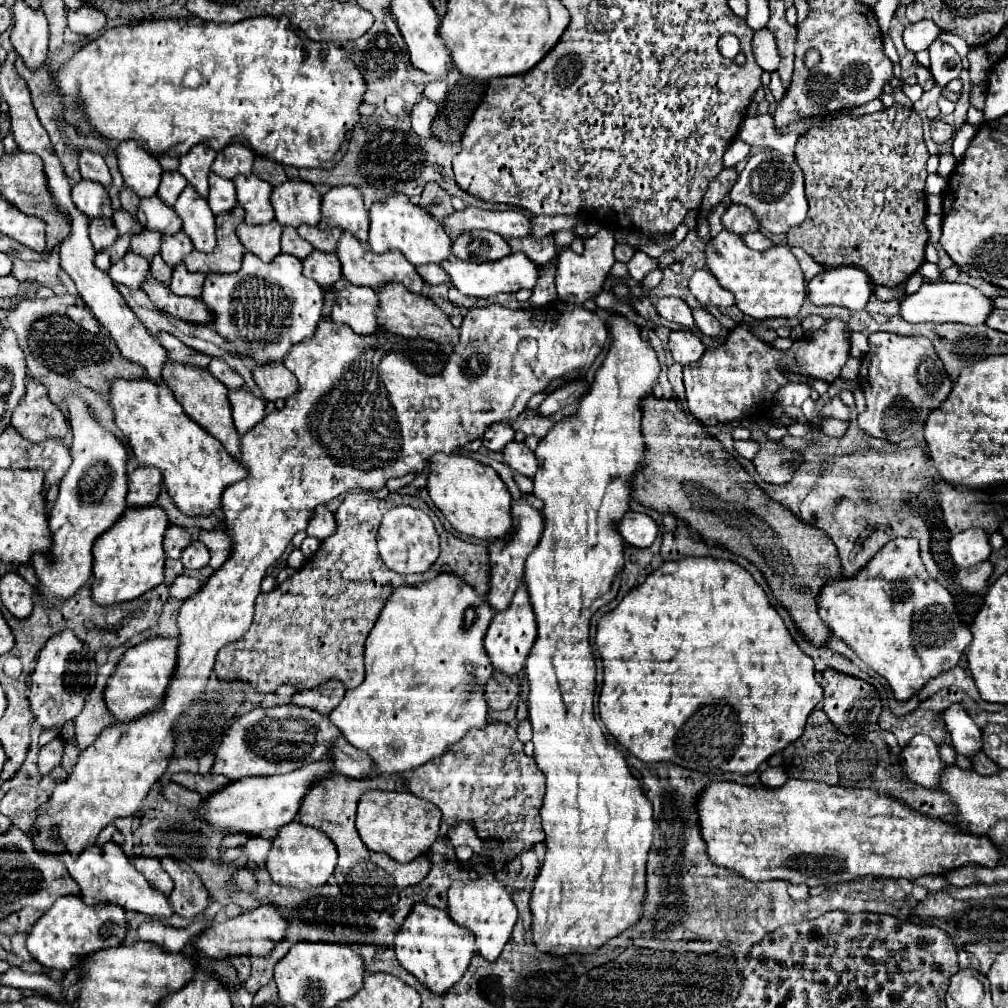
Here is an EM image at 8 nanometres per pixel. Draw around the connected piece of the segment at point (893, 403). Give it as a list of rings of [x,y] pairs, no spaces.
[[[895,333],[869,335],[869,353],[863,359],[859,371],[859,385],[867,399],[867,411],[857,417],[861,429],[883,425],[887,417],[895,415],[919,415],[939,407],[951,391],[951,381],[943,369],[941,359],[927,337],[903,337]]]

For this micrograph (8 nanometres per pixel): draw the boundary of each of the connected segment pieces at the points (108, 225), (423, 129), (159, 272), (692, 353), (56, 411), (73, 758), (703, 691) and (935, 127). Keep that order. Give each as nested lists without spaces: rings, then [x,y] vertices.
[[[91,219],[89,223],[89,237],[93,241],[95,251],[105,251],[107,247],[111,247],[117,239],[117,231],[113,225],[113,219]]]
[[[423,97],[411,111],[411,123],[413,123],[413,131],[421,137],[421,139],[431,139],[431,121],[437,115],[437,105],[433,101],[429,101],[427,97]]]
[[[155,255],[155,259],[151,259],[151,275],[161,281],[163,285],[169,285],[171,283],[171,273],[173,269],[167,267],[167,263],[163,263],[161,255]]]
[[[685,329],[671,331],[667,347],[669,347],[673,359],[681,365],[697,363],[701,359],[701,355],[705,353],[705,345],[699,341],[699,337],[695,337],[693,333],[689,333]]]
[[[31,377],[27,379],[27,395],[13,411],[11,423],[29,441],[67,435],[63,411],[49,399],[47,387]]]
[[[69,741],[69,743],[67,743],[67,747],[65,747],[65,755],[63,755],[61,767],[63,767],[67,773],[71,773],[71,771],[73,771],[73,767],[75,767],[75,763],[77,763],[77,757],[79,757],[79,751],[77,751],[75,743],[73,743],[73,741]]]
[[[683,557],[679,561],[667,561],[663,567],[649,573],[641,585],[633,587],[613,611],[605,613],[599,619],[595,645],[603,659],[599,717],[605,723],[605,727],[611,731],[611,735],[615,735],[615,739],[621,745],[625,745],[641,761],[671,761],[675,765],[695,769],[701,773],[733,771],[733,773],[749,775],[757,771],[757,767],[765,759],[769,759],[773,753],[785,749],[789,743],[801,737],[809,713],[823,699],[823,689],[815,679],[813,659],[805,655],[799,649],[799,645],[793,641],[781,615],[769,603],[763,587],[751,577],[747,569],[743,569],[739,563],[729,561],[729,559]]]
[[[933,119],[931,121],[931,137],[933,137],[933,141],[937,145],[941,145],[947,139],[953,137],[953,127],[947,121],[943,121],[943,119]]]

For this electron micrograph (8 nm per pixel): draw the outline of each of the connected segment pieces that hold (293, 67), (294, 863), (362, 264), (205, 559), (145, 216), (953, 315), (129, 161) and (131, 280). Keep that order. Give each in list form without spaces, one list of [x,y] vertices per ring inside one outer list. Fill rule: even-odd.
[[[187,17],[187,19],[151,19],[143,21],[137,25],[121,25],[107,29],[101,37],[95,41],[89,41],[83,45],[73,59],[63,63],[59,71],[55,73],[57,81],[57,91],[61,97],[61,105],[65,111],[65,121],[77,129],[81,137],[103,137],[109,141],[137,141],[139,145],[147,147],[155,155],[185,155],[193,145],[207,145],[215,151],[221,151],[223,147],[231,143],[245,141],[255,155],[267,157],[271,161],[277,161],[281,165],[291,165],[291,167],[327,167],[327,163],[333,159],[333,155],[339,151],[341,143],[345,141],[345,135],[353,129],[353,125],[359,119],[357,107],[361,105],[363,93],[365,93],[365,81],[355,63],[351,63],[349,55],[337,45],[337,43],[327,43],[327,41],[311,41],[303,31],[297,27],[291,27],[287,19],[243,19],[233,25],[215,25],[215,23],[201,23],[197,17]],[[65,87],[75,87],[73,97],[67,97],[65,101]]]
[[[291,821],[279,829],[275,837],[275,847],[267,857],[267,871],[275,883],[287,889],[311,889],[321,887],[333,875],[337,865],[337,847],[335,843],[319,829],[307,827],[303,823]]]
[[[343,233],[339,239],[339,247],[337,247],[337,257],[341,261],[342,276],[351,283],[351,285],[371,287],[383,287],[387,283],[401,283],[405,285],[411,293],[421,293],[425,281],[421,279],[421,275],[417,273],[417,269],[403,257],[401,251],[387,251],[385,255],[377,255],[373,253],[365,243],[361,243],[359,239],[355,239],[351,233]]]
[[[191,541],[189,547],[183,549],[181,561],[185,569],[201,569],[205,565],[209,565],[209,549],[201,543],[201,541]]]
[[[159,197],[155,199],[141,199],[137,221],[143,229],[159,231],[161,235],[177,235],[181,231],[181,219],[175,215],[171,207],[165,203],[159,203]]]
[[[923,283],[921,289],[913,295],[903,295],[899,299],[899,317],[907,323],[963,323],[963,325],[981,325],[987,315],[993,311],[993,301],[979,293],[971,285],[963,283]]]
[[[121,143],[117,147],[119,171],[125,185],[139,197],[153,197],[161,183],[163,169],[155,155],[137,143]]]
[[[129,251],[119,259],[119,263],[115,263],[115,267],[109,269],[109,275],[115,283],[123,283],[129,289],[141,289],[143,281],[149,277],[149,261]]]

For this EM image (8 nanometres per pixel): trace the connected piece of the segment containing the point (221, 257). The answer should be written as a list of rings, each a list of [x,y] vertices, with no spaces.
[[[235,207],[229,213],[223,213],[217,219],[217,247],[213,253],[201,253],[191,251],[183,263],[189,271],[195,273],[233,273],[241,269],[241,261],[245,255],[245,247],[235,235],[235,229],[239,223],[245,221],[243,207]]]

